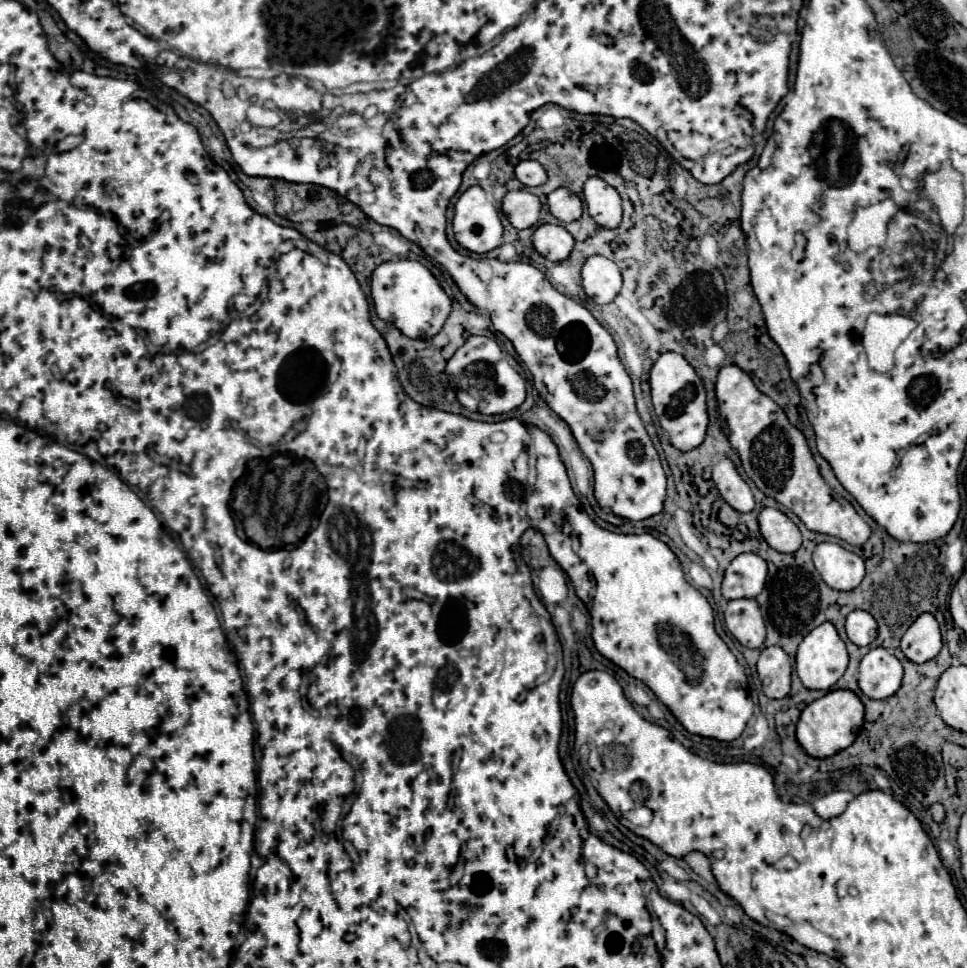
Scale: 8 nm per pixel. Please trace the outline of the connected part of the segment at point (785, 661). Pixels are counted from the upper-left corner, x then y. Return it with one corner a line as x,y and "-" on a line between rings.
766,647
756,663
758,677
762,681
764,695
770,699
782,699
790,693
790,659
780,647

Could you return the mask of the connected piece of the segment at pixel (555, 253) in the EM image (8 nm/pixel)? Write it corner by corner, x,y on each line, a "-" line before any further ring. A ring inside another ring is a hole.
540,225
534,229
532,245
544,259
564,261
574,247
574,237
560,225

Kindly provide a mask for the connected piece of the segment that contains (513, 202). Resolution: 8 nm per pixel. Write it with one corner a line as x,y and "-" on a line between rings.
524,189
508,191
502,201
502,211
516,229
528,229
534,227
540,217
540,201

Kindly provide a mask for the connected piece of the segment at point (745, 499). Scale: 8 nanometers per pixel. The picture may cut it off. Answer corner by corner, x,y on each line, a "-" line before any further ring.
724,457
712,469
712,481
718,487
722,499
740,513
750,513
754,509
754,497
748,483
738,475
734,463

